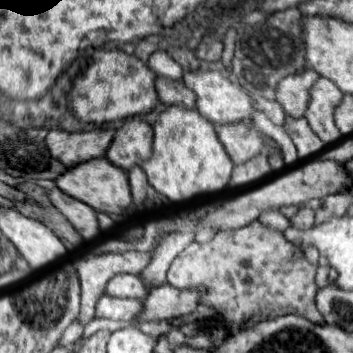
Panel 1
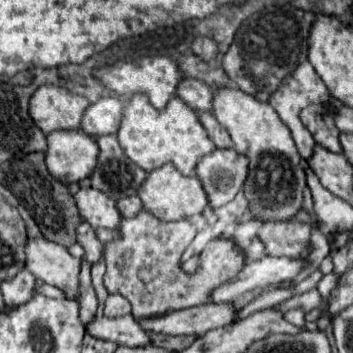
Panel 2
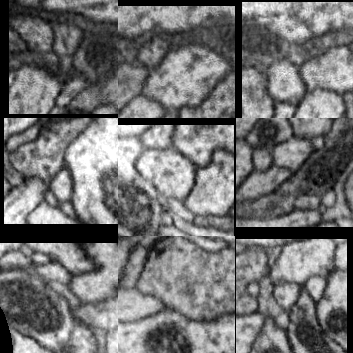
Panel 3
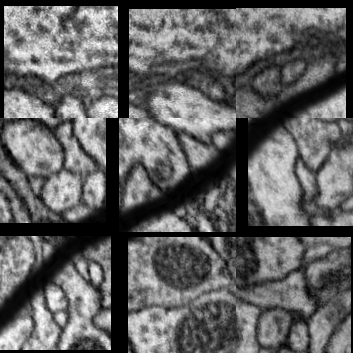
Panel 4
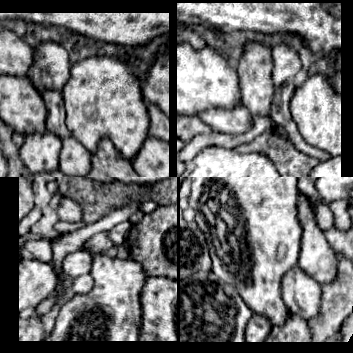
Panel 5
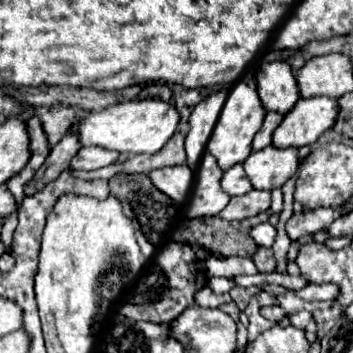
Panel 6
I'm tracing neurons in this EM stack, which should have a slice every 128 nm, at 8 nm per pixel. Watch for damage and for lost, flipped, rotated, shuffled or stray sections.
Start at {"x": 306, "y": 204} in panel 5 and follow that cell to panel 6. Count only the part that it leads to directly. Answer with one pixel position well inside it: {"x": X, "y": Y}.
{"x": 0, "y": 315}

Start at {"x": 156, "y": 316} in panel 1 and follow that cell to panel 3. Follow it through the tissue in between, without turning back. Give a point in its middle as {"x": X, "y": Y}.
{"x": 47, "y": 219}

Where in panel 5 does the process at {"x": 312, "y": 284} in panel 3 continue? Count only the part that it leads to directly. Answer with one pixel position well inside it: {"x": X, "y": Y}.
{"x": 39, "y": 247}

